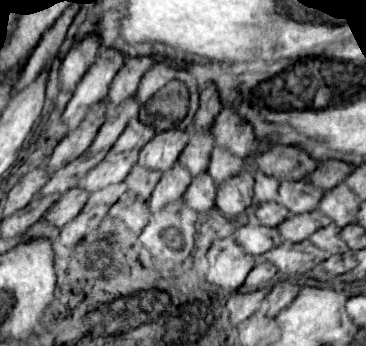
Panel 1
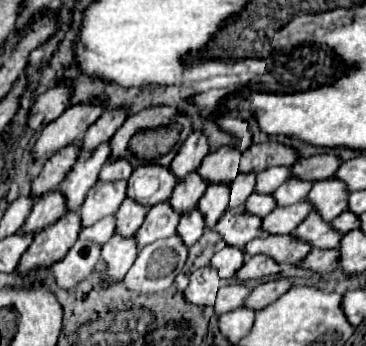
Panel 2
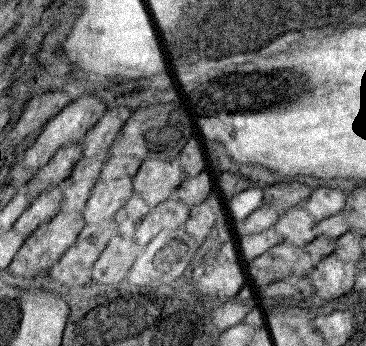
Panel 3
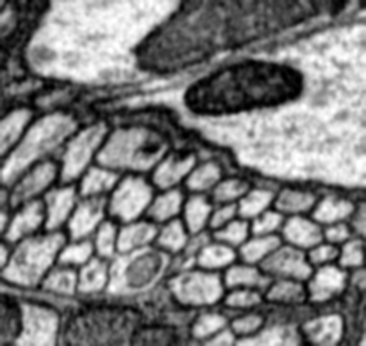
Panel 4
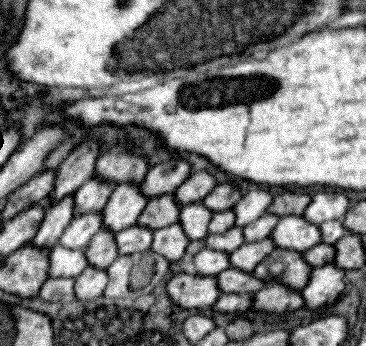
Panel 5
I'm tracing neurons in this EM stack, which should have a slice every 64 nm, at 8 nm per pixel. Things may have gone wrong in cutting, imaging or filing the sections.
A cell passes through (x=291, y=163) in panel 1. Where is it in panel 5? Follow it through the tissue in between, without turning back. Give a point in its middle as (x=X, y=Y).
(x=225, y=196)

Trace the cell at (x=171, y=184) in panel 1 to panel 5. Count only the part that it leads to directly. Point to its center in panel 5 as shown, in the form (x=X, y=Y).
(x=137, y=238)

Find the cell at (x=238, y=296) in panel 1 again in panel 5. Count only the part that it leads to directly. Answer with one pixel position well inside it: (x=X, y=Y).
(x=198, y=326)

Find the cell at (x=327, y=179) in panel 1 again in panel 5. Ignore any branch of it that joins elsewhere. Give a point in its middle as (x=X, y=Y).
(x=286, y=203)

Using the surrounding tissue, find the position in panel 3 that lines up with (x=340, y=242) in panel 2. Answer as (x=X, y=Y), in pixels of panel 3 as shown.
(x=323, y=262)

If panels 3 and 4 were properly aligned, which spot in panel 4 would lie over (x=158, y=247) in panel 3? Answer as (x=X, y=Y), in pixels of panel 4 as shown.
(x=138, y=255)

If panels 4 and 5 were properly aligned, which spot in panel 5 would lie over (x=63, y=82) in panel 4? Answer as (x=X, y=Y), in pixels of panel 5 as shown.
(x=66, y=83)

